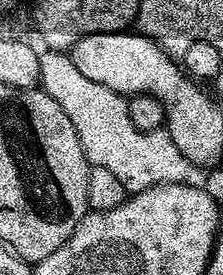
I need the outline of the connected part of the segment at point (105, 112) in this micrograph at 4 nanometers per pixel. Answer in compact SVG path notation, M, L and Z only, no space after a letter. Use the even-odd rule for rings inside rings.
M49 48L43 49L39 53L38 59L40 60L40 68L38 69L38 86L47 94L52 96L52 100L56 100L56 104L60 104L60 108L64 108L64 113L68 115L68 120L72 120L72 128L76 128L76 136L80 136L80 144L84 148L84 156L86 161L91 166L99 166L100 168L108 168L108 172L112 172L113 175L120 180L120 184L124 184L124 188L130 194L139 194L142 190L147 190L153 186L159 186L160 184L180 184L184 183L185 186L201 186L205 187L206 174L205 169L199 168L191 164L186 158L181 156L173 156L174 158L162 158L162 142L164 146L164 134L162 130L153 130L152 132L140 132L136 128L136 124L132 124L132 120L128 120L128 112L126 111L126 98L123 95L112 92L106 86L100 85L98 82L88 80L88 76L83 76L81 72L76 72L76 64L72 64L69 57L61 50L52 50Z

